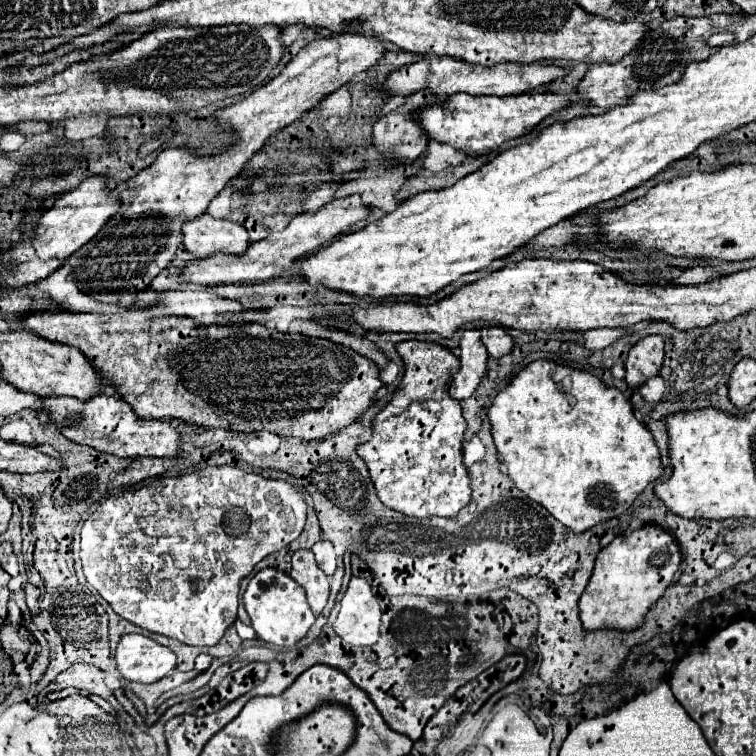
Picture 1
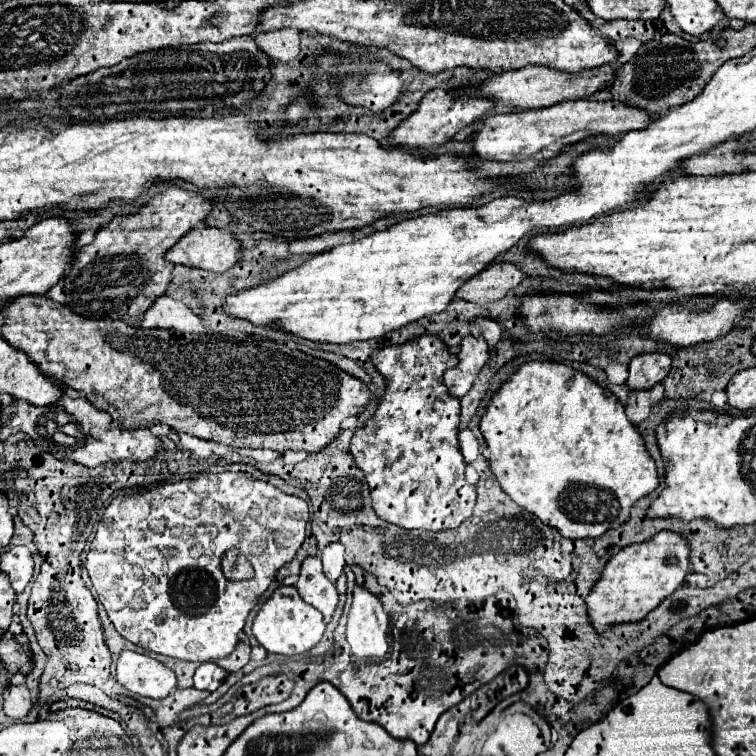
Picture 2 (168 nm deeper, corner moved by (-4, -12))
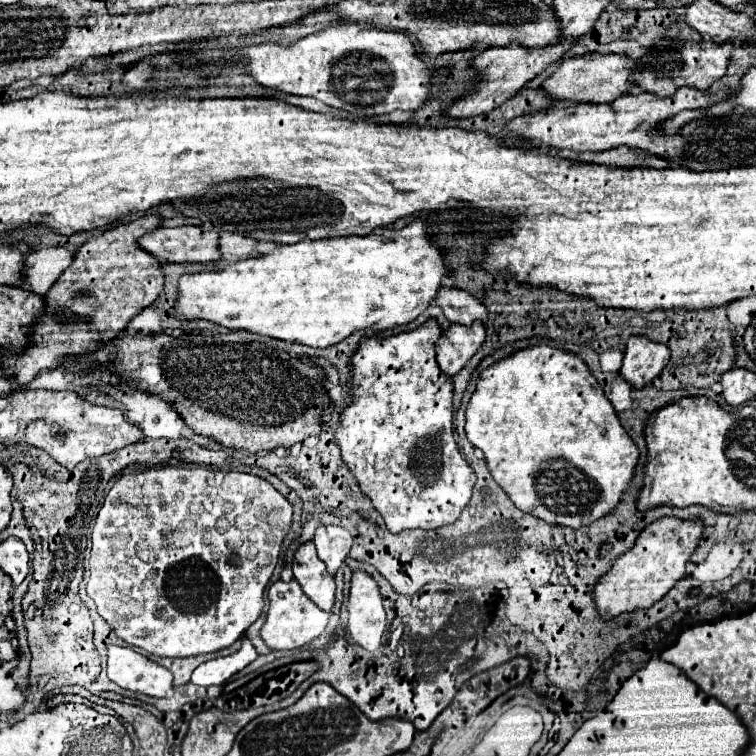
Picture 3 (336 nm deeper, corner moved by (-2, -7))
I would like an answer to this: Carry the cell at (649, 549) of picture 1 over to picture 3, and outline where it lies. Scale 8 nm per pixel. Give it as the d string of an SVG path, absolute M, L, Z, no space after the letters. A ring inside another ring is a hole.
M662 517L658 521L654 521L652 525L648 525L636 539L634 547L624 551L612 565L612 569L594 585L594 603L596 603L596 609L600 613L600 617L604 621L612 619L612 617L618 617L620 613L630 613L630 611L636 611L636 609L646 609L646 607L652 607L658 599L662 599L670 587L674 587L682 577L686 577L686 571L684 571L684 565L686 561L690 559L692 551L696 549L698 541L700 541L700 535L702 535L702 523L700 521L682 521L678 517Z

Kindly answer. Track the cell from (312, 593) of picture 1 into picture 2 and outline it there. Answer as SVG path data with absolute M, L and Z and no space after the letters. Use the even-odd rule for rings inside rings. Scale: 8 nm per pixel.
M308 556L302 562L302 570L300 570L296 588L302 596L302 600L306 600L314 608L318 608L322 612L324 620L330 622L330 618L336 610L336 604L338 604L338 592L336 592L336 586L324 576L322 562L318 556Z

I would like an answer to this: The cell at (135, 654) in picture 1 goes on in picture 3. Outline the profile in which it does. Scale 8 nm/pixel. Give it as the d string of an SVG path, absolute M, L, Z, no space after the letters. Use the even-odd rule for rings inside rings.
M108 647L108 677L124 689L150 697L172 693L172 673L130 647Z

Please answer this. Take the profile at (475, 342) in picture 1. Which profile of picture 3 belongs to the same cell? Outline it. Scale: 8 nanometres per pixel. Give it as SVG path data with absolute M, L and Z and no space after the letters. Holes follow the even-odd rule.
M474 323L472 327L466 325L450 325L448 331L442 333L438 339L438 365L444 375L454 377L482 347L484 343L484 325Z

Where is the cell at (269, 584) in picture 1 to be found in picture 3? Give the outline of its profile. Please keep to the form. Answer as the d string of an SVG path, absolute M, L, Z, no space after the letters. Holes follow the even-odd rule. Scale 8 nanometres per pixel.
M292 579L288 583L276 581L268 589L268 615L266 623L260 631L260 637L272 651L288 651L288 649L298 649L308 645L312 639L320 637L326 629L328 623L328 613L316 607L300 589L300 585Z

